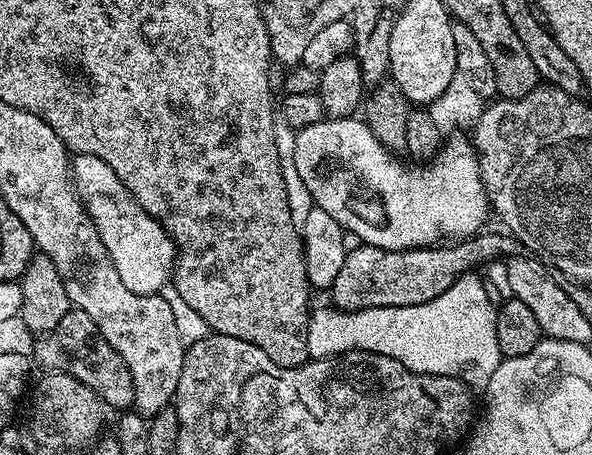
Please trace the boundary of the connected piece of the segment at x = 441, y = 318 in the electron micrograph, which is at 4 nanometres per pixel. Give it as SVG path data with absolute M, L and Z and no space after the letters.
M469 272L462 275L453 286L446 288L446 292L442 292L442 296L426 304L398 308L362 308L361 310L313 309L308 319L309 359L335 358L336 355L345 354L351 350L365 350L390 356L401 362L407 370L413 370L419 374L450 376L458 379L459 382L465 382L469 388L487 386L490 376L494 376L498 364L502 361L496 331L497 303L501 301L502 295L496 286L487 290L483 280L476 274L479 273Z

